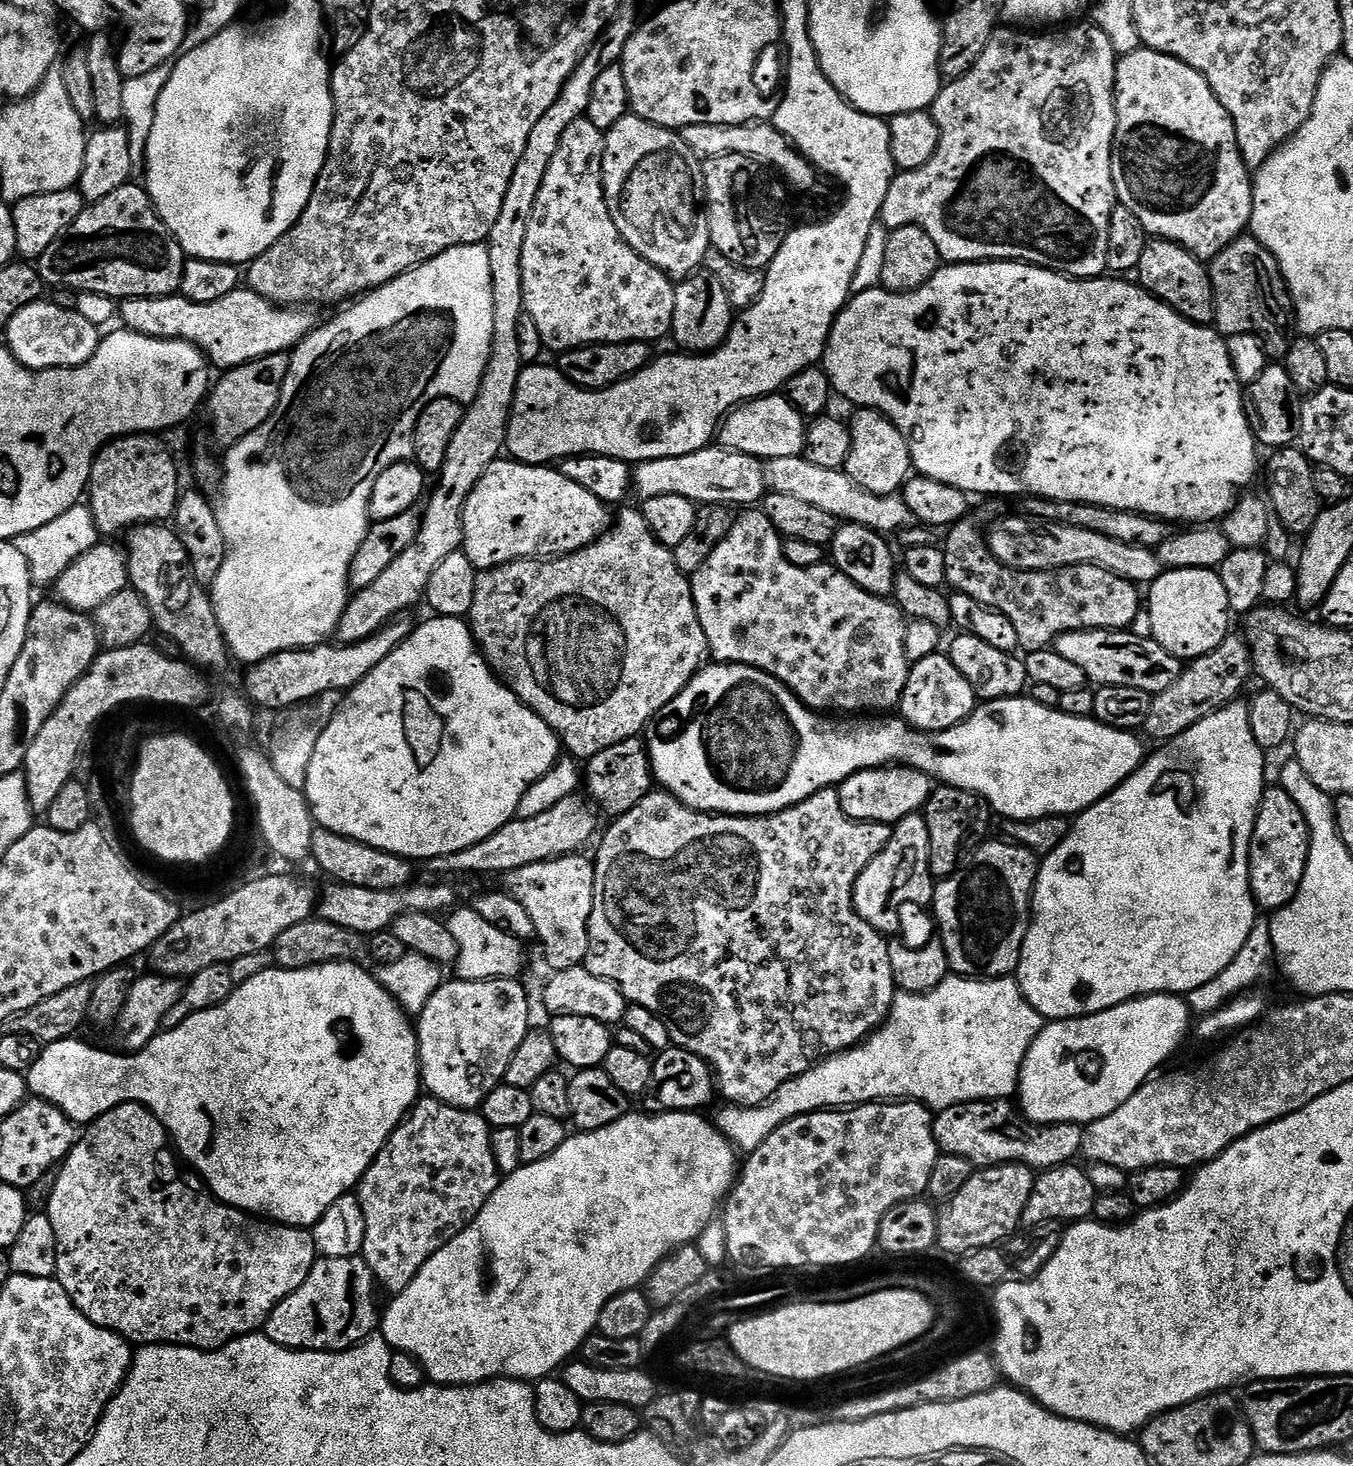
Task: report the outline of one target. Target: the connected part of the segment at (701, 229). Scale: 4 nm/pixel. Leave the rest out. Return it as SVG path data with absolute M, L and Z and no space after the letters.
M626 115L605 131L602 174L610 218L614 218L614 226L618 226L630 247L673 281L693 275L703 265L712 239L706 211L704 169L701 160L686 146L683 135L671 128L659 128L641 116Z

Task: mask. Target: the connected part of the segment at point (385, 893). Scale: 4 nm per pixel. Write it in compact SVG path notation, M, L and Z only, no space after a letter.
M332 882L327 885L329 888L325 892L319 893L318 916L326 922L334 922L334 926L346 926L346 930L354 930L359 936L371 938L379 932L389 931L399 916L404 916L407 912L436 916L455 909L458 901L455 890L448 885L451 883L440 883L444 884L438 885L437 888L432 884L413 882L407 888L398 890L370 890L366 886Z

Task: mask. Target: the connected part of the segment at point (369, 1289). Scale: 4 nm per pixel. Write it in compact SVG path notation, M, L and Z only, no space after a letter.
M360 1256L317 1259L306 1282L268 1316L266 1334L283 1348L301 1352L344 1352L373 1335L378 1328L378 1285Z

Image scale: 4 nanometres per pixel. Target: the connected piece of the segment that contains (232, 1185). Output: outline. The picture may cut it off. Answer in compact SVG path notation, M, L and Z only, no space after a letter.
M341 962L302 970L286 970L275 966L267 968L262 970L262 974L254 974L250 982L237 984L226 1002L186 1018L186 1022L182 1022L177 1028L161 1031L140 1052L107 1052L104 1048L87 1044L81 1038L45 1044L40 1049L38 1062L34 1062L34 1066L30 1066L26 1073L28 1091L35 1099L58 1106L58 1110L62 1110L66 1118L70 1118L77 1126L87 1126L102 1114L123 1104L141 1104L162 1122L175 1151L181 1157L184 1155L200 1171L197 1172L199 1179L204 1181L207 1191L220 1203L229 1204L231 1208L238 1208L257 1218L286 1224L289 1228L311 1229L313 1224L320 1221L322 1214L326 1214L326 1210L330 1210L330 1206L338 1202L338 1198L349 1195L359 1185L382 1146L392 1137L396 1127L422 1096L420 1043L416 1040L413 1021L399 1001L379 984L375 975L358 965L356 962Z

